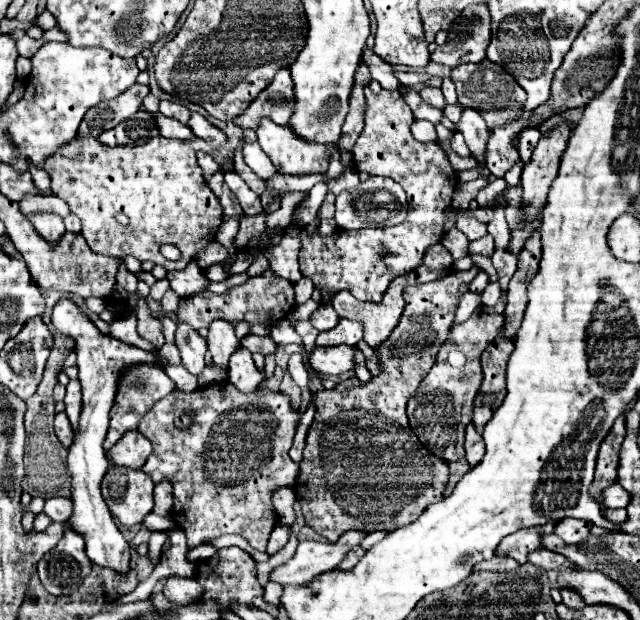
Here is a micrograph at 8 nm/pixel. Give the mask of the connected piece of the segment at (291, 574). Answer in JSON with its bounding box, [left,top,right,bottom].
[270,530,366,586]

